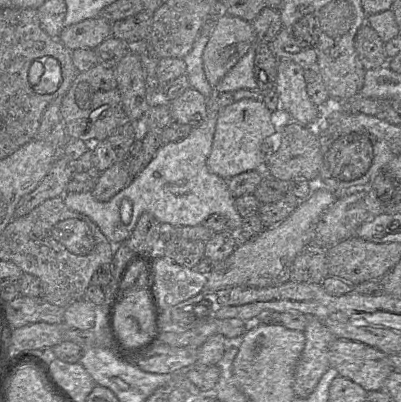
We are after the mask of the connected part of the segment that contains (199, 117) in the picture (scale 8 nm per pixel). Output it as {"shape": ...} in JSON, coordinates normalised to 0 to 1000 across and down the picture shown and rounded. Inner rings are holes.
{"shape":[[[481,219],[421,254],[429,299],[479,316],[499,311],[514,294],[516,244]]]}

